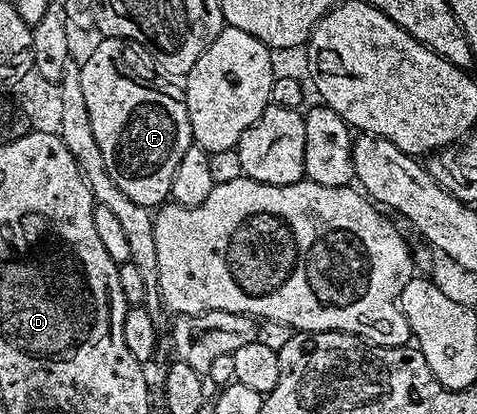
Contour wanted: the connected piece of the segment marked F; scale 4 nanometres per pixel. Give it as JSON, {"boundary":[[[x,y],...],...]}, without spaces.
{"boundary":[[[105,37],[90,51],[89,58],[80,62],[83,99],[87,102],[87,115],[91,115],[91,131],[95,131],[95,143],[99,143],[103,163],[107,163],[107,175],[111,175],[115,187],[119,187],[119,191],[123,191],[123,195],[135,203],[157,207],[169,197],[171,179],[175,175],[175,167],[179,167],[179,159],[183,159],[190,145],[194,144],[185,91],[172,80],[156,81],[133,69],[121,48],[123,45],[118,38]]]}

